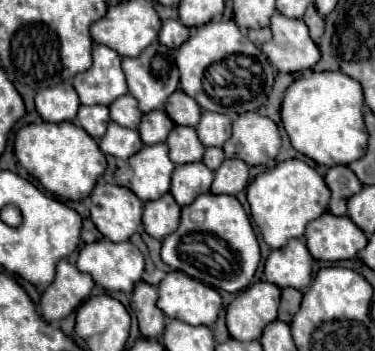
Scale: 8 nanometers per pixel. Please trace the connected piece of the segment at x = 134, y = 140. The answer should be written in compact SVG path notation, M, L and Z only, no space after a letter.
M115 121L109 123L105 137L99 141L99 147L105 155L113 155L117 159L129 159L137 149L143 147L141 137L133 129L125 129Z

